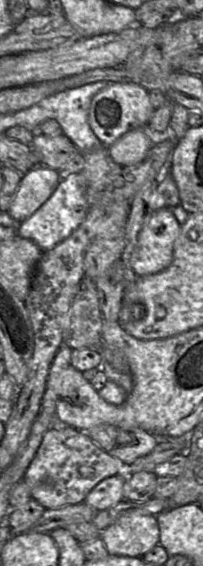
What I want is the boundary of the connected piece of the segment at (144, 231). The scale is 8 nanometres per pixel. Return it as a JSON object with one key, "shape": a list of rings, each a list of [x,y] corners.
{"shape":[[[170,208],[155,210],[142,227],[131,267],[140,276],[166,269],[173,260],[173,249],[180,234],[180,224]]]}

